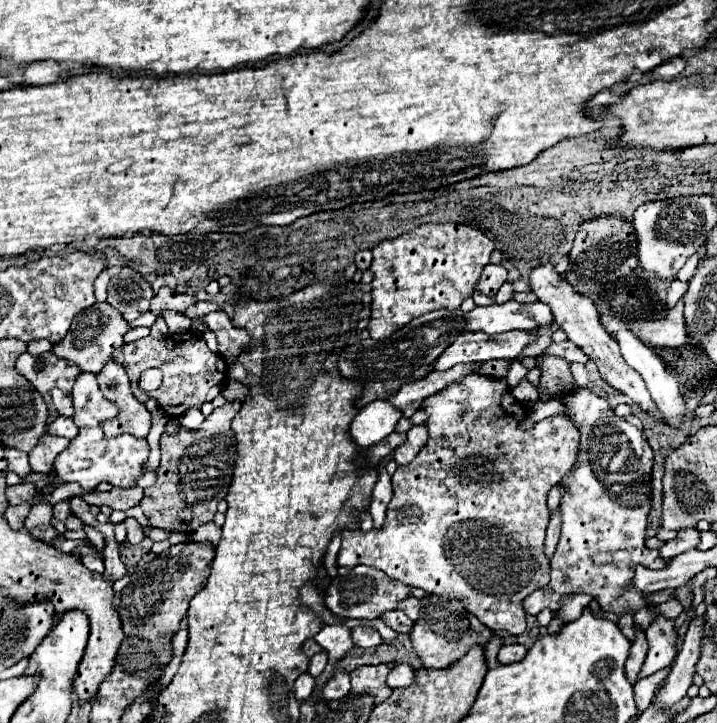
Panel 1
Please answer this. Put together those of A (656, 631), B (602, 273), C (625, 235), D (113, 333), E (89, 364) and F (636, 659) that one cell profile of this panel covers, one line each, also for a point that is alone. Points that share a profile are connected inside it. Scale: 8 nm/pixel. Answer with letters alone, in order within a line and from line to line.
A
B C
D E
F

